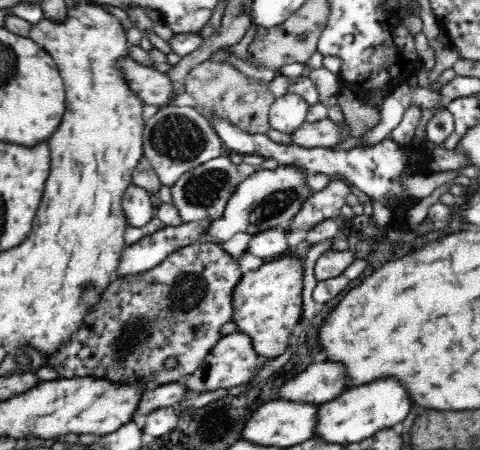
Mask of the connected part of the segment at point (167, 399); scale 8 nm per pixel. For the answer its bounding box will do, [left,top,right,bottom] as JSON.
[136,381,188,415]

